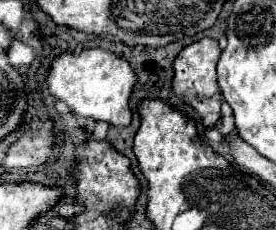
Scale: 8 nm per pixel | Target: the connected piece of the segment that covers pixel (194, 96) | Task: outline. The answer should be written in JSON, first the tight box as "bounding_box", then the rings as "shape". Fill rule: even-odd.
{"bounding_box":[174,37,224,129],"shape":[[[206,37],[202,41],[196,41],[196,43],[184,47],[182,53],[174,61],[174,93],[176,93],[176,97],[186,101],[190,107],[194,107],[202,115],[208,129],[216,127],[216,121],[222,119],[224,99],[222,99],[220,87],[216,83],[216,63],[220,59],[220,53],[222,53],[222,49],[218,47],[218,41]]]}

